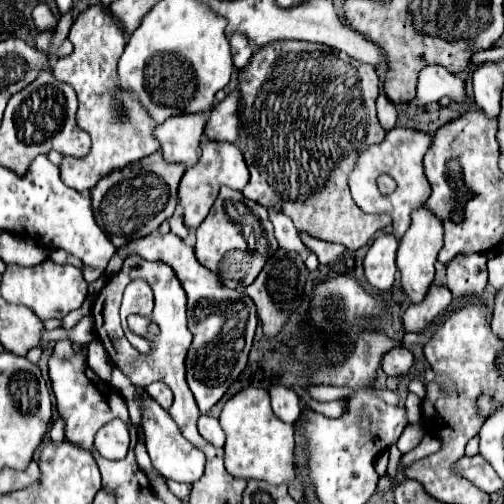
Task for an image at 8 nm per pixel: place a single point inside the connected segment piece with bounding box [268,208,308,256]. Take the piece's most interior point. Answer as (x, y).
(284, 230)

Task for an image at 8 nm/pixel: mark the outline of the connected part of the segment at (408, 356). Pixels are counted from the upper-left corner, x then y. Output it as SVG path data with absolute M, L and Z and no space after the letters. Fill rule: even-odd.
M396 346L382 358L382 370L388 376L404 376L414 366L414 356L406 346Z

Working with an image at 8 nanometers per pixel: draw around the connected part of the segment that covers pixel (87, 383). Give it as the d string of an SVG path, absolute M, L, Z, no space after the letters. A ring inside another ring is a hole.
M76 350L68 360L58 360L52 354L48 360L48 368L50 368L52 390L56 396L56 408L58 408L60 416L64 416L64 422L66 422L66 440L70 440L86 450L92 450L94 436L100 426L104 426L112 418L122 418L124 422L130 422L124 396L118 394L110 384L102 382L92 372L82 350Z

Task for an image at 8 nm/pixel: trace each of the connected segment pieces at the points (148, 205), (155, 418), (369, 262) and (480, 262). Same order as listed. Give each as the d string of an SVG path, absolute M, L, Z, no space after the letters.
M160 152L132 162L122 170L110 172L108 176L100 178L98 184L90 190L96 224L104 230L104 234L108 234L110 242L116 248L152 234L166 218L174 214L174 208L178 204L178 184L184 172L184 164L166 162Z
M142 390L144 400L144 412L142 412L142 426L146 430L146 448L152 460L152 466L170 480L176 482L196 482L202 474L204 474L204 464L206 464L206 456L204 452L200 452L192 442L188 442L180 428L176 426L176 422L172 420L172 416L160 408L144 390Z
M384 232L372 242L372 246L364 258L366 280L378 290L390 290L394 284L396 248L398 248L396 236L390 232Z
M458 254L454 260L446 264L448 280L446 286L454 294L454 298L482 294L488 274L486 274L486 256L484 254Z

